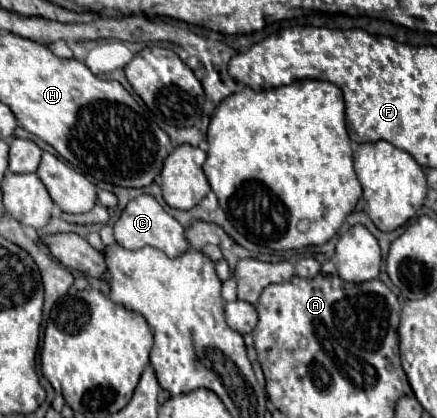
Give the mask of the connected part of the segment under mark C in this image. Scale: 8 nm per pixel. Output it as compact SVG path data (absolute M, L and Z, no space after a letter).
M139 195L133 201L129 201L127 207L121 211L119 219L113 223L113 233L115 233L117 243L131 251L151 245L151 247L167 253L167 257L179 257L181 253L185 253L189 249L183 227L151 195Z

